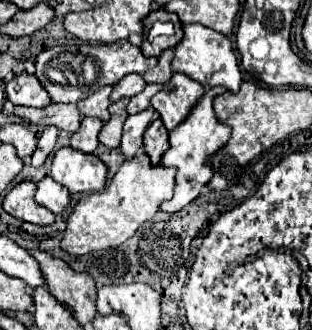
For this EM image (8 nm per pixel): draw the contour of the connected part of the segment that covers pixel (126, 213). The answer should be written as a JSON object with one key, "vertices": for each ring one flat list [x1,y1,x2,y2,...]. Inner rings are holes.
{"vertices":[[153,121,143,135,145,153,123,161,119,171,113,175,107,189,83,195,75,205,73,213,67,217,65,235,61,239,61,249,73,255,85,255,91,251,101,251,109,247,119,247,135,235,135,231,149,221,157,211,161,201,169,199,175,189,175,169,161,167,159,159,169,149,169,133,163,123],[151,159,151,163,149,163],[157,165,157,167,153,167]]}

